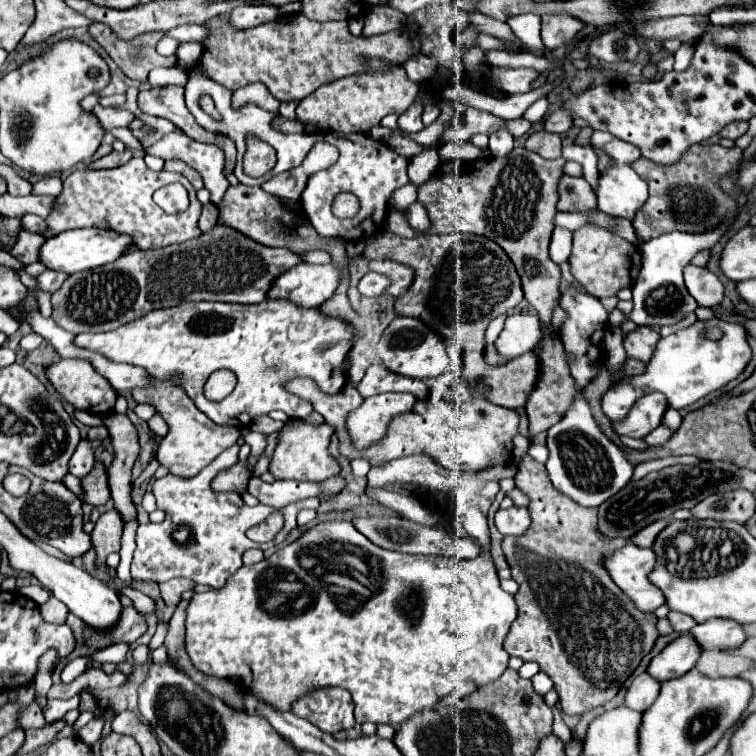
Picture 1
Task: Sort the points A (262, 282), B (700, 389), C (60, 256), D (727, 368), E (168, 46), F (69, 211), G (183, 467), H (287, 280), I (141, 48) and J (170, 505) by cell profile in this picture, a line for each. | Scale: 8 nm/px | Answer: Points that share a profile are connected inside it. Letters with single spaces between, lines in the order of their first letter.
A
B D
C
E
F
G
H
I
J

